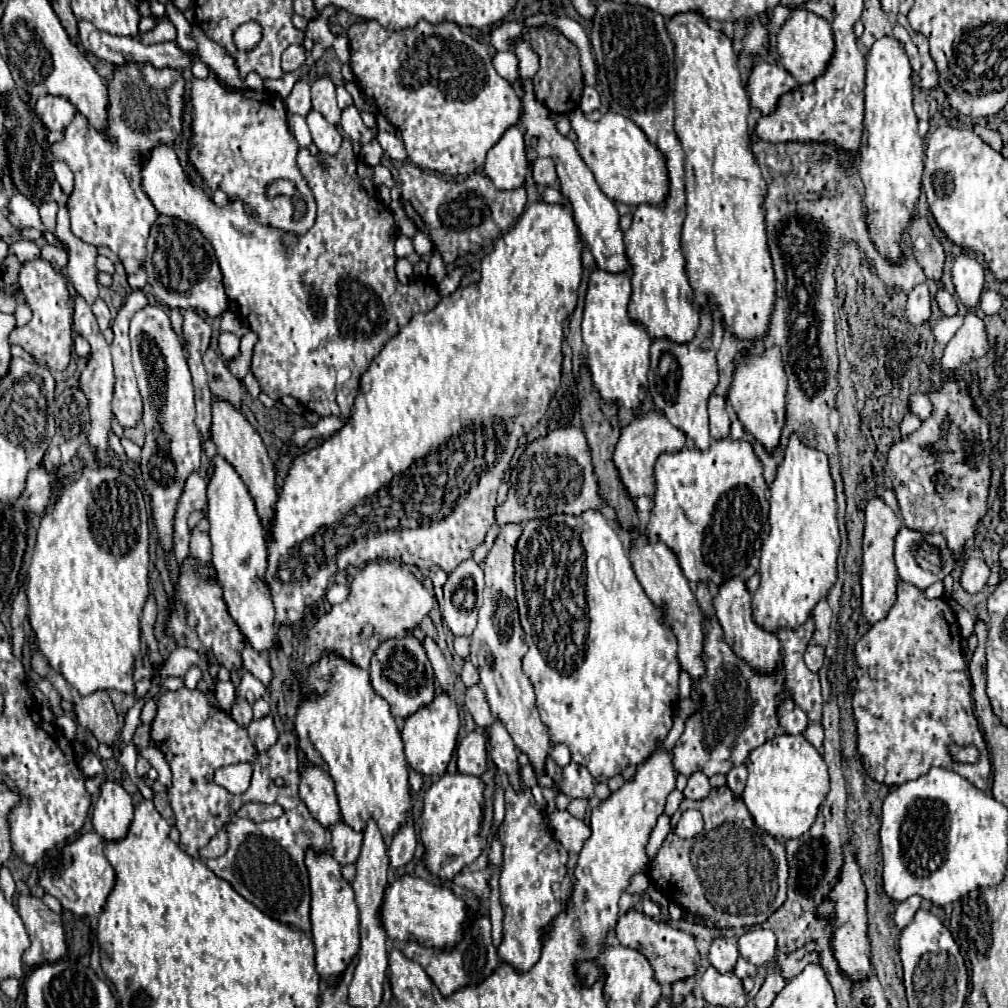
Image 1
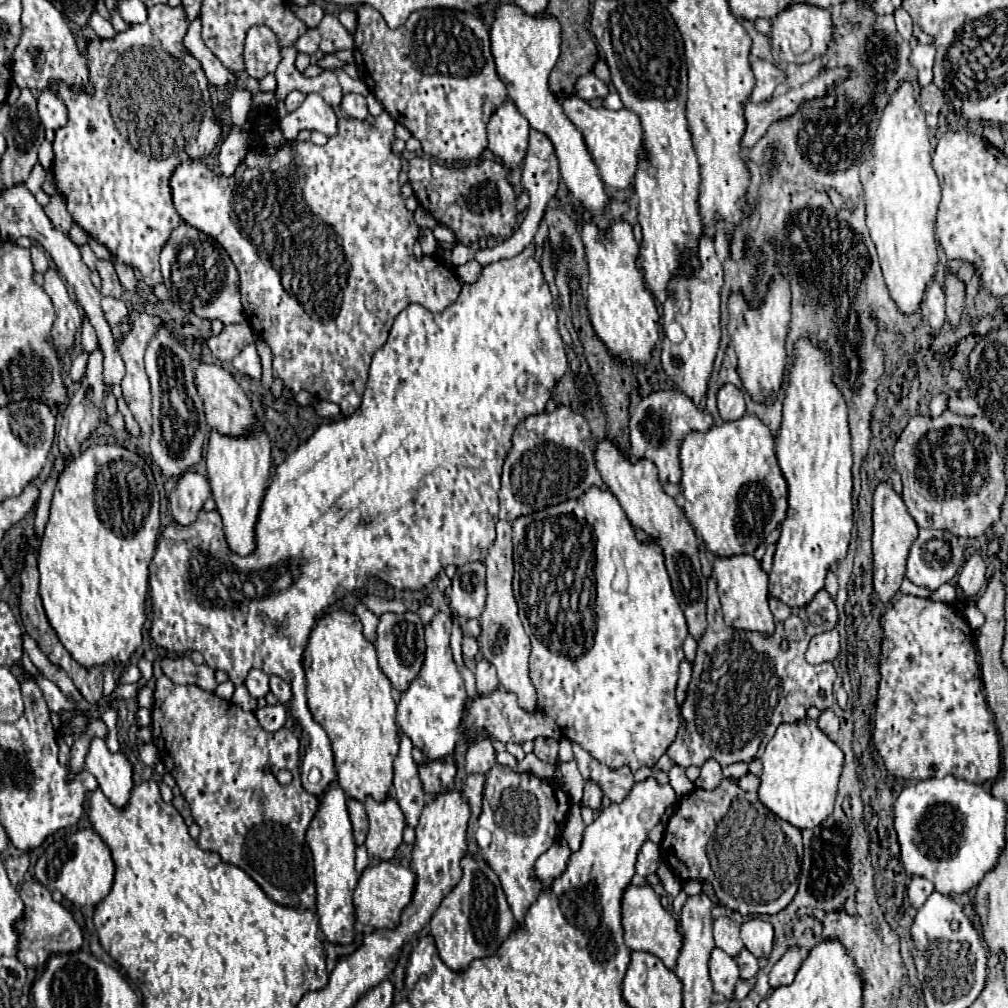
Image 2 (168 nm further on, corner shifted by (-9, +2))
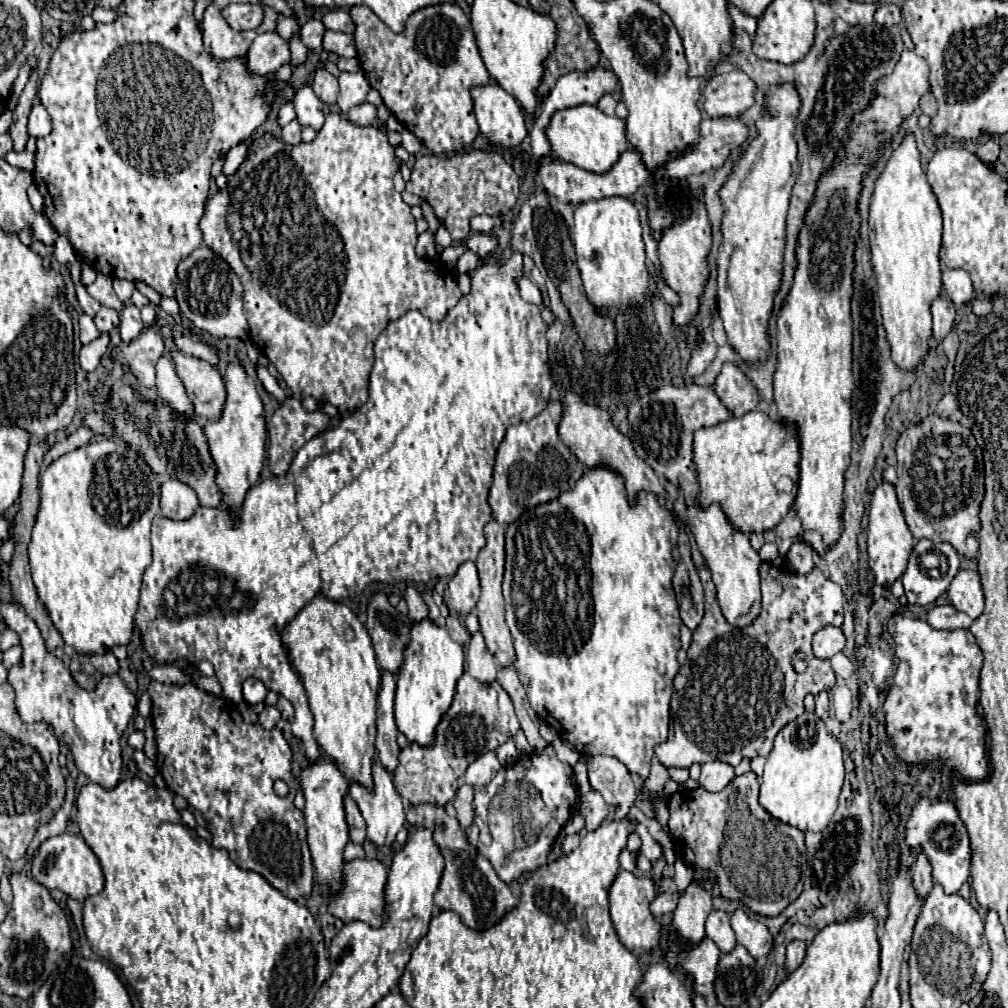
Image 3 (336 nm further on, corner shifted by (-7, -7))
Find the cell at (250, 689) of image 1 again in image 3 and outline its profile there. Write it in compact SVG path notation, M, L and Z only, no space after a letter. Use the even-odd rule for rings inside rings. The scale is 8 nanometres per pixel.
M247 678L243 684L243 698L247 704L259 704L263 702L267 696L267 688L263 686L263 682L255 680L255 678Z

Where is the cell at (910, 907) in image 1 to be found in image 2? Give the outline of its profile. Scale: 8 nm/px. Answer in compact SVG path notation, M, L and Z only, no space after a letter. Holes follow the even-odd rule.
M913 877L911 883L909 883L909 887L907 887L911 905L913 905L915 909L919 909L919 907L925 903L925 899L933 893L933 889L935 889L933 883L929 883L925 877Z

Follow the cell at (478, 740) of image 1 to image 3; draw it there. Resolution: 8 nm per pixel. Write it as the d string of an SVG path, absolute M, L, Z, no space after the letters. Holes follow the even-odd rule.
M487 752L487 754L479 756L473 764L469 764L469 768L465 772L465 784L471 784L475 788L487 786L495 778L495 772L499 772L499 768L501 768L501 764L499 764L495 752Z

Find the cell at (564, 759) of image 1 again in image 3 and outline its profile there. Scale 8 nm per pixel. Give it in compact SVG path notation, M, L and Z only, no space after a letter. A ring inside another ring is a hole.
M555 738L555 740L551 742L551 746L555 748L557 758L559 758L559 760L563 760L563 762L567 762L569 766L575 766L575 764L579 762L579 752L577 752L571 744L567 744L567 740Z

